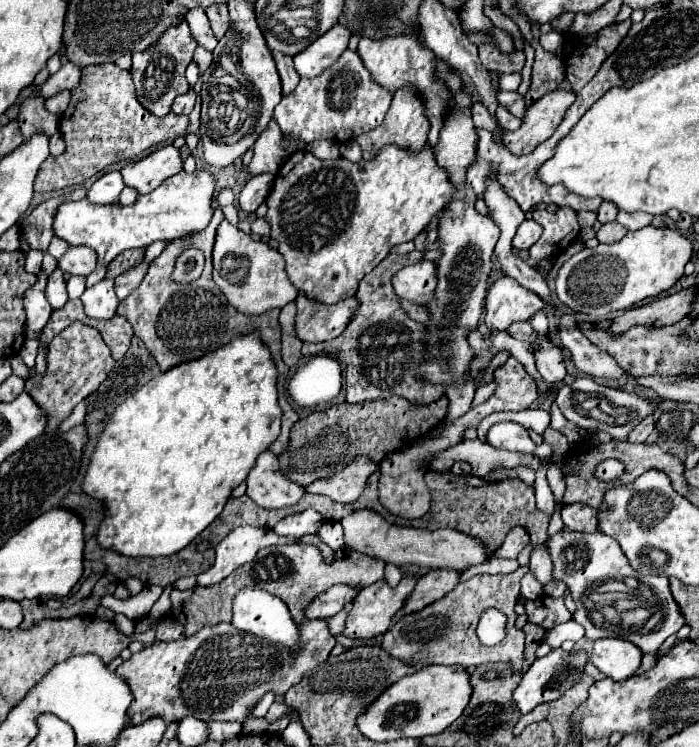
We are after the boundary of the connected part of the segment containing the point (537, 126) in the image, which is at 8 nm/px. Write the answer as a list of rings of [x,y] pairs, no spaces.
[[[555,90],[531,104],[523,116],[523,124],[515,132],[505,132],[501,142],[513,154],[531,154],[535,146],[551,138],[563,120],[565,110],[573,104],[575,94],[567,90]]]

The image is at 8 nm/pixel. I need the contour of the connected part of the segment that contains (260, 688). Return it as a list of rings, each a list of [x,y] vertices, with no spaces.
[[[309,620],[307,624],[299,624],[299,642],[303,644],[299,644],[295,650],[283,650],[283,646],[275,646],[275,642],[263,642],[263,638],[235,630],[233,624],[207,626],[177,642],[155,642],[153,646],[133,654],[117,668],[117,672],[127,678],[135,696],[129,706],[129,718],[133,724],[143,724],[153,716],[161,716],[167,724],[181,720],[183,716],[195,716],[203,722],[243,722],[243,718],[249,716],[249,712],[267,692],[275,692],[275,696],[285,694],[303,678],[307,670],[313,670],[325,662],[335,646],[335,638],[327,632],[325,620]]]

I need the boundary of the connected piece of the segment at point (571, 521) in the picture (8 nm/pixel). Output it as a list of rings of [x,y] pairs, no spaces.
[[[585,504],[563,506],[561,516],[563,516],[563,524],[567,530],[579,530],[579,532],[595,532],[597,530],[595,510]]]

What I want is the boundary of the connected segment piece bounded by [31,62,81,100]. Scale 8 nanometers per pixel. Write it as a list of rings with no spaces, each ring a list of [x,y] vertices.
[[[65,62],[57,74],[47,78],[45,84],[35,86],[31,96],[41,96],[41,98],[47,100],[47,98],[59,94],[61,90],[73,90],[79,84],[79,74],[81,74],[79,66],[75,66],[71,62]]]

